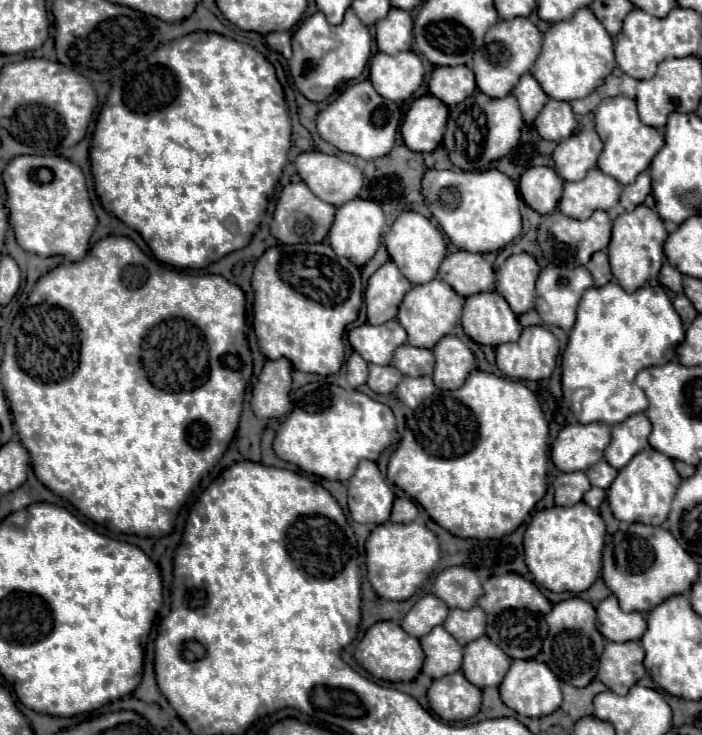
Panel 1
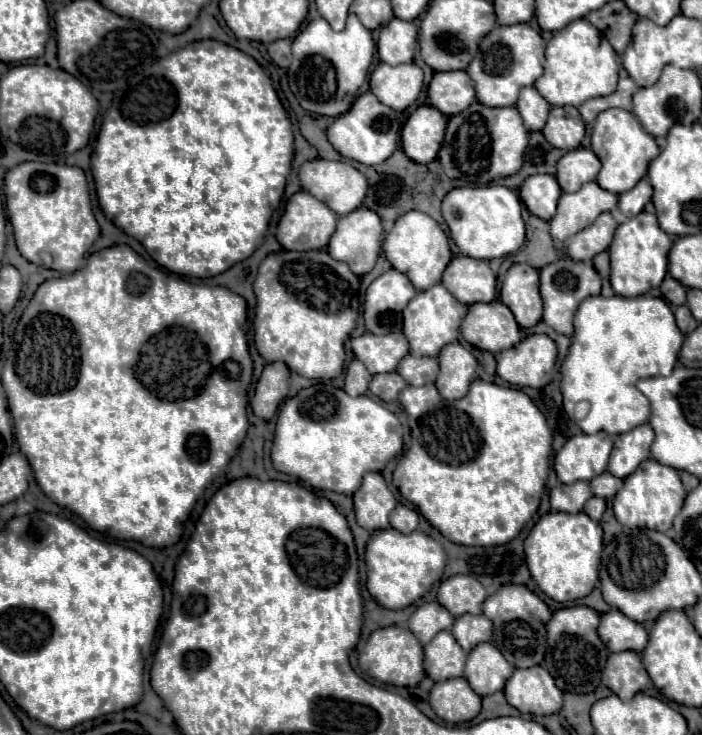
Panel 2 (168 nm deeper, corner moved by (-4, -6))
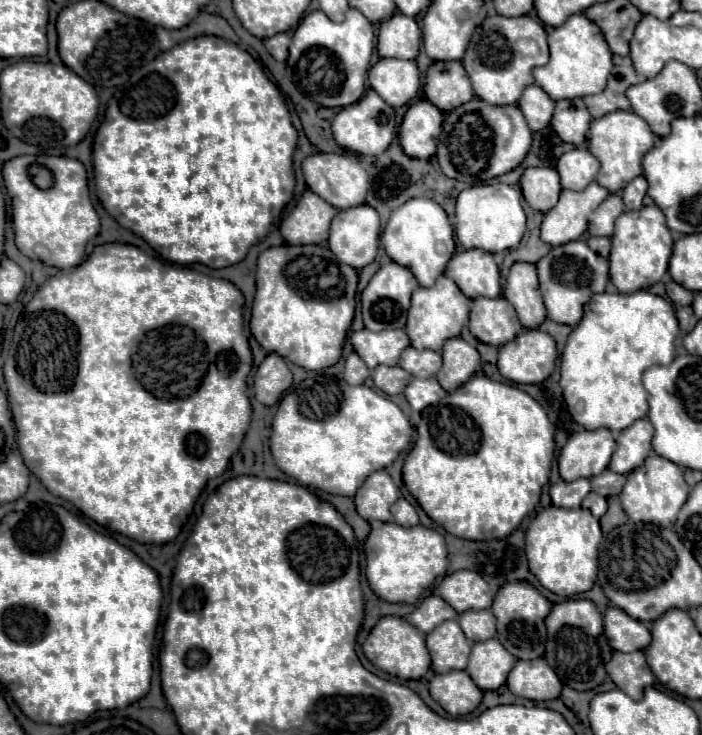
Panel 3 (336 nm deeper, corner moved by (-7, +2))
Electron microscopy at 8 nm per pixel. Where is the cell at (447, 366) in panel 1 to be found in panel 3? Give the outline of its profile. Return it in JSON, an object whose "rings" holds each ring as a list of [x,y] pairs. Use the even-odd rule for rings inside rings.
{"rings":[[[462,338],[448,340],[444,344],[442,358],[444,358],[444,364],[442,364],[442,370],[436,374],[436,380],[446,392],[454,392],[464,382],[468,382],[480,364],[478,350],[466,344]]]}

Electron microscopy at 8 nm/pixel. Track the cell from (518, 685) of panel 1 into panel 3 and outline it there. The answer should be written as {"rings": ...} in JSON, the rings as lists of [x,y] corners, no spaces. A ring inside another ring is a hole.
{"rings":[[[544,658],[518,660],[516,666],[512,668],[512,672],[508,674],[506,684],[512,694],[516,694],[520,698],[536,700],[536,702],[554,700],[560,696],[560,690],[562,690],[562,684],[560,684],[556,672],[552,672],[552,668],[548,668]]]}

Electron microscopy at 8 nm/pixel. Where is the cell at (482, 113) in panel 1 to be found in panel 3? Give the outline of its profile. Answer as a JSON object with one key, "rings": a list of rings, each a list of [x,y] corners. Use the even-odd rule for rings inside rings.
{"rings":[[[472,98],[468,104],[452,110],[442,124],[438,138],[438,164],[448,178],[460,182],[486,182],[514,170],[528,154],[532,144],[532,130],[528,128],[524,114],[516,106],[490,106],[480,98]]]}

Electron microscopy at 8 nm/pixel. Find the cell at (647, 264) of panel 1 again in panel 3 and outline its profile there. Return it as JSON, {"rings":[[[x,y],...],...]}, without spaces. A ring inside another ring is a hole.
{"rings":[[[644,206],[638,212],[624,212],[616,220],[616,230],[612,234],[610,252],[610,280],[618,292],[644,290],[666,274],[668,260],[672,254],[672,236],[666,226],[664,214],[658,206]]]}

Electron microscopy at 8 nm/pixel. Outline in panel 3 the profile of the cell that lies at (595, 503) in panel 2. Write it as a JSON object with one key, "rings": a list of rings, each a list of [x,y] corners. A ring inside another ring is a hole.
{"rings":[[[590,492],[590,494],[584,498],[582,508],[590,510],[596,518],[600,518],[600,516],[606,512],[606,498],[602,498],[602,496],[596,494],[596,492]]]}

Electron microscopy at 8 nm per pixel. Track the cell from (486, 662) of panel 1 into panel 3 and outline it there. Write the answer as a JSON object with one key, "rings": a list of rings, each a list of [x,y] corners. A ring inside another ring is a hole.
{"rings":[[[492,638],[472,646],[466,672],[480,690],[496,690],[506,682],[506,676],[514,664],[516,658],[500,644],[500,640]]]}

